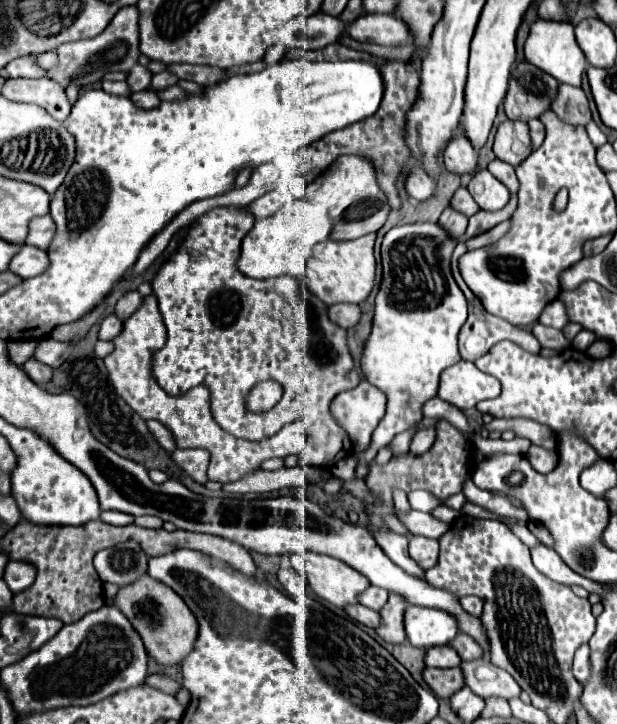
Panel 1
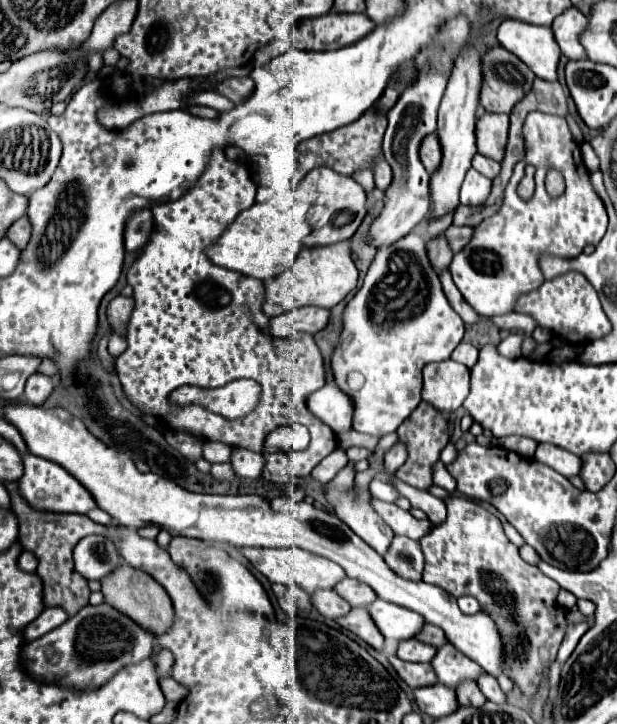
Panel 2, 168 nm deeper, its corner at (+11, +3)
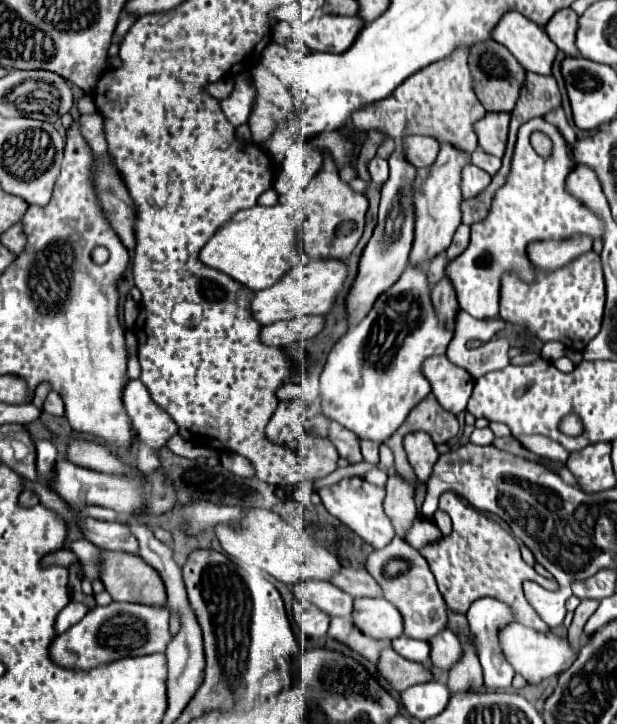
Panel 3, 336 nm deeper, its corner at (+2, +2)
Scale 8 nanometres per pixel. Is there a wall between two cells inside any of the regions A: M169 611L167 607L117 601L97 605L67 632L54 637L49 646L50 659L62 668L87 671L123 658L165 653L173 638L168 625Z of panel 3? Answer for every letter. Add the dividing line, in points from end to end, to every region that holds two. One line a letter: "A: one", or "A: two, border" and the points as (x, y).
A: one

